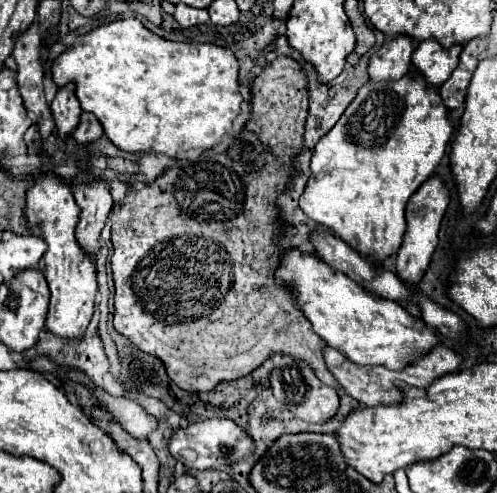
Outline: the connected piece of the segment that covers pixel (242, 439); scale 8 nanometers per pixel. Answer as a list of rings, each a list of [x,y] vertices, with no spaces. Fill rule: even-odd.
[[[210,418],[210,420],[194,422],[194,424],[188,424],[186,428],[180,428],[170,440],[170,454],[176,460],[182,460],[188,468],[214,470],[218,466],[230,466],[230,464],[242,462],[244,458],[256,454],[256,448],[254,448],[254,440],[250,440],[250,434],[234,420]]]

